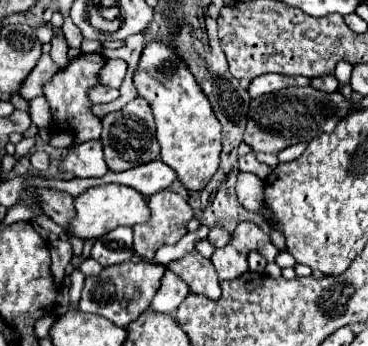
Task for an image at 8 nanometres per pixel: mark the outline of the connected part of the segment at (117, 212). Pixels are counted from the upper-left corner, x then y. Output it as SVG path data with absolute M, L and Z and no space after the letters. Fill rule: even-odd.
M101 185L101 187L91 187L79 197L75 197L75 217L71 219L67 227L69 237L79 237L79 239L99 239L101 235L113 231L119 225L137 225L147 221L147 201L139 191L125 187L125 185Z

